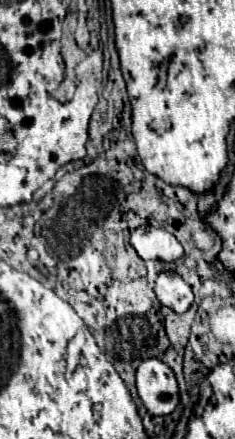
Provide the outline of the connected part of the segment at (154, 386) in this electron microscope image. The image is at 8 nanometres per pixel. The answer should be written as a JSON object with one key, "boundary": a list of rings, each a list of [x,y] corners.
{"boundary":[[[148,358],[138,366],[136,390],[146,410],[154,416],[170,414],[180,402],[174,372],[158,358]]]}

